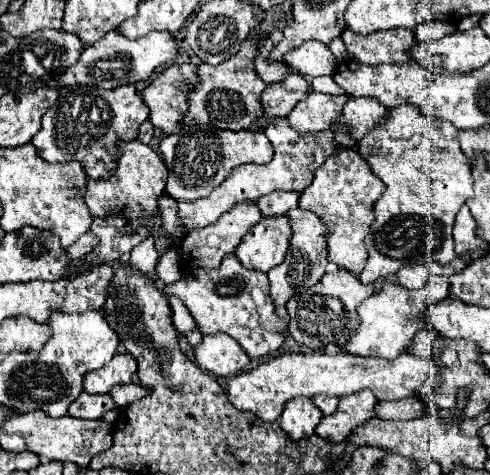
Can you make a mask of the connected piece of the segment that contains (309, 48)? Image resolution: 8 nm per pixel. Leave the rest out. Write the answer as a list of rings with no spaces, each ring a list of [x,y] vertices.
[[[306,42],[302,48],[296,48],[294,52],[288,52],[282,62],[302,76],[332,76],[336,70],[336,56],[330,52],[326,44]]]

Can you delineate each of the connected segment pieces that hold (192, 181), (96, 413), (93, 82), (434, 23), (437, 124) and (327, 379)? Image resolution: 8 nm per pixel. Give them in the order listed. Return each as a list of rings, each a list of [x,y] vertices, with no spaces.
[[[186,126],[176,134],[166,136],[160,142],[160,154],[168,168],[166,194],[174,200],[194,202],[206,198],[214,188],[218,188],[240,164],[266,164],[272,160],[274,148],[266,134],[252,130],[220,130],[210,126]]]
[[[82,392],[78,396],[78,400],[74,400],[68,408],[68,416],[72,418],[102,418],[108,410],[114,408],[114,400],[110,400],[110,396],[90,396],[86,392]]]
[[[108,32],[98,44],[86,46],[80,54],[80,58],[58,78],[58,84],[62,86],[96,86],[104,90],[118,88],[122,84],[130,82],[142,82],[148,80],[156,68],[160,68],[166,62],[172,62],[178,54],[178,44],[174,36],[168,32],[150,32],[142,38],[128,40],[126,36],[118,32]]]
[[[430,20],[430,22],[422,22],[418,28],[416,28],[416,38],[420,42],[424,40],[436,40],[436,38],[442,38],[446,34],[454,34],[456,32],[456,26],[450,24],[450,22],[440,22],[440,20]]]
[[[402,104],[388,110],[388,120],[372,128],[372,132],[368,132],[358,142],[360,156],[370,164],[370,170],[386,184],[382,198],[374,206],[374,224],[370,226],[370,232],[366,236],[368,262],[360,274],[362,284],[372,284],[380,278],[392,276],[408,264],[424,264],[436,260],[446,266],[456,258],[452,224],[458,210],[472,192],[472,170],[460,150],[456,136],[458,130],[452,124],[422,116],[422,110],[416,104]]]
[[[284,354],[264,362],[252,370],[240,372],[227,383],[226,394],[228,399],[242,412],[254,412],[264,422],[274,422],[284,404],[292,398],[306,396],[314,398],[316,394],[326,396],[348,396],[356,394],[364,388],[372,390],[378,400],[402,400],[408,394],[416,392],[432,374],[438,370],[428,360],[418,360],[418,356],[400,354],[396,360],[386,364],[386,360],[366,360],[364,356],[342,356],[340,354]]]

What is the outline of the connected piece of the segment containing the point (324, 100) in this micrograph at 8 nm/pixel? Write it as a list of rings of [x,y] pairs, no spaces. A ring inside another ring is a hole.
[[[308,94],[288,116],[288,124],[298,134],[316,134],[328,130],[340,116],[348,96]]]

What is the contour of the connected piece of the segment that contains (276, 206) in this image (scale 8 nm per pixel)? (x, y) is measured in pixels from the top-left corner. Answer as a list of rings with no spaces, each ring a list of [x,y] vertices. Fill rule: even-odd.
[[[272,192],[270,196],[262,196],[262,200],[258,200],[258,208],[264,218],[276,218],[284,216],[290,208],[296,208],[298,198],[300,194],[294,192]]]

